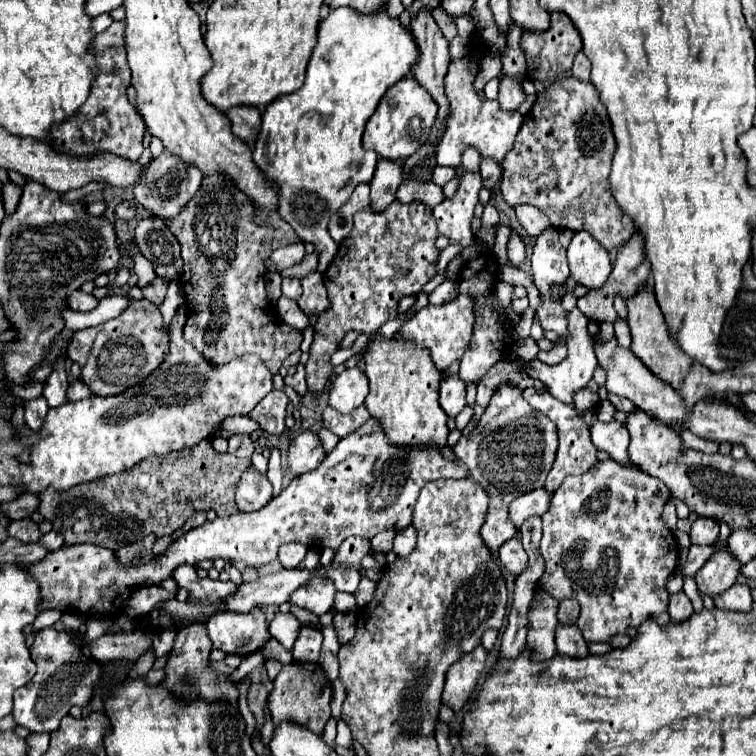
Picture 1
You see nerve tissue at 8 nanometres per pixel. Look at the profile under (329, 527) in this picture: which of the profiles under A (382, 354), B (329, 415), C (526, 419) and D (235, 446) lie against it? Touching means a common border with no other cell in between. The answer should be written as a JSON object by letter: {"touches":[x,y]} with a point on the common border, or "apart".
{"A":{"touches":[408,446]},"B":{"touches":[357,428]},"C":{"touches":[464,465]},"D":"apart"}

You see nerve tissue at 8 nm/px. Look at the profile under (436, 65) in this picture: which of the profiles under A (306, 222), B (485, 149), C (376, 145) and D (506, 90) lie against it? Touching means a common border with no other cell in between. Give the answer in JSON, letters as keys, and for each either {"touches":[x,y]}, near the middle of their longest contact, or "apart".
{"A":{"touches":[417,48]},"B":{"touches":[449,104]},"C":{"touches":[435,117]},"D":"apart"}

